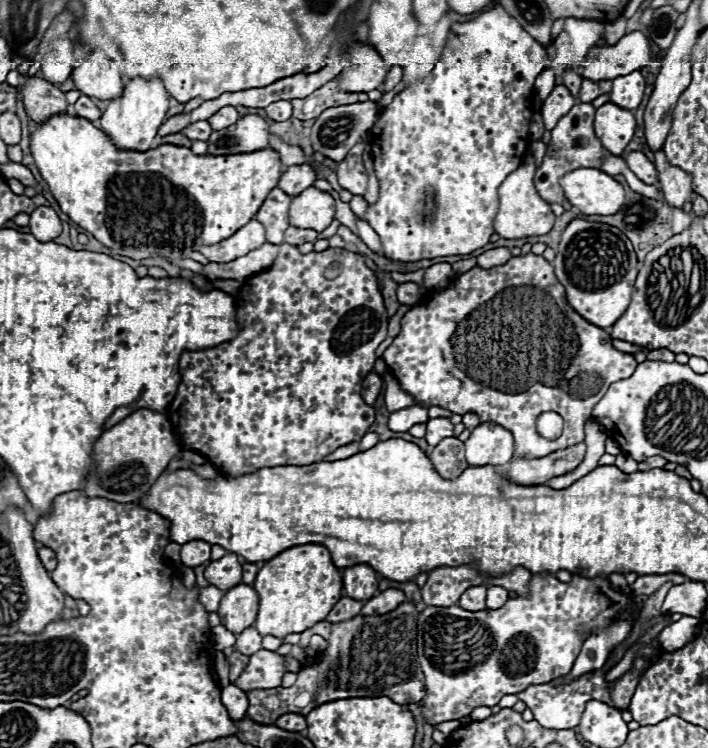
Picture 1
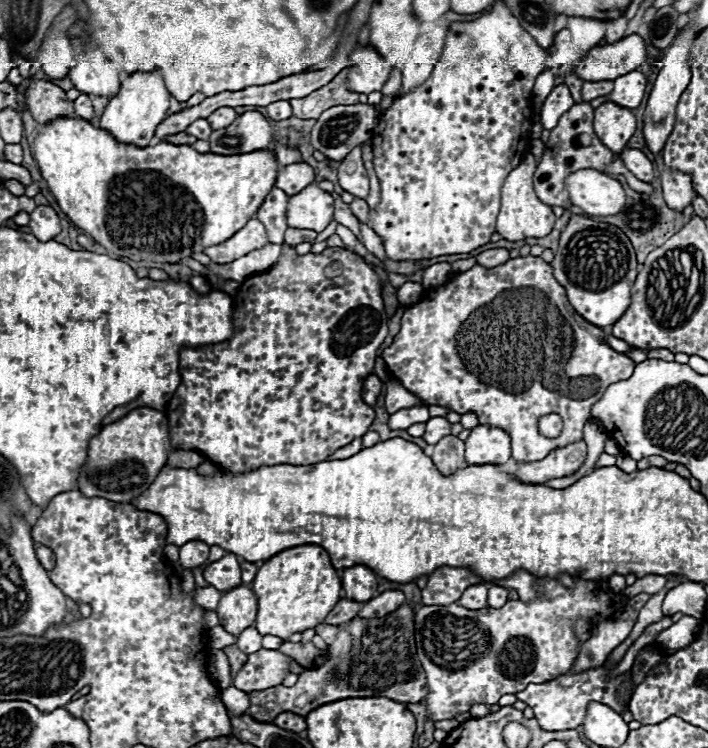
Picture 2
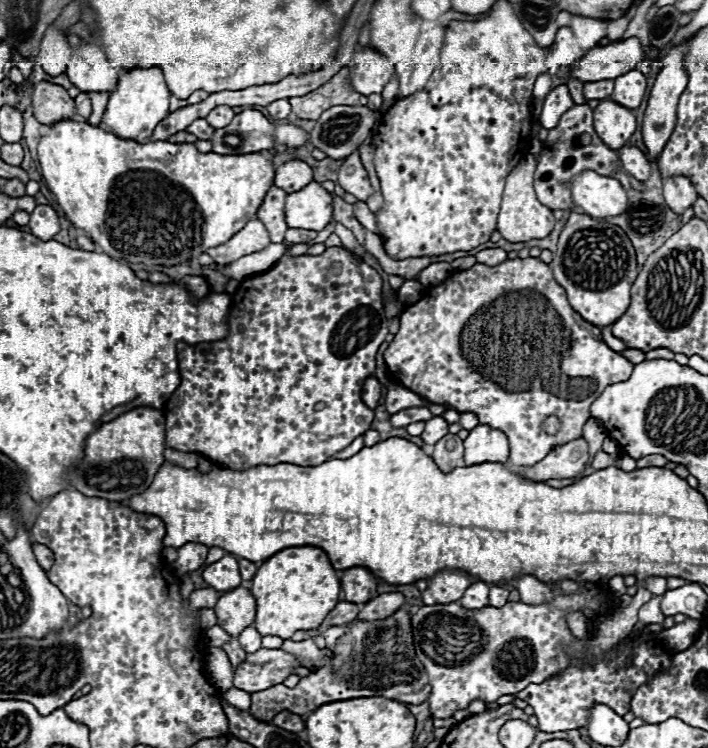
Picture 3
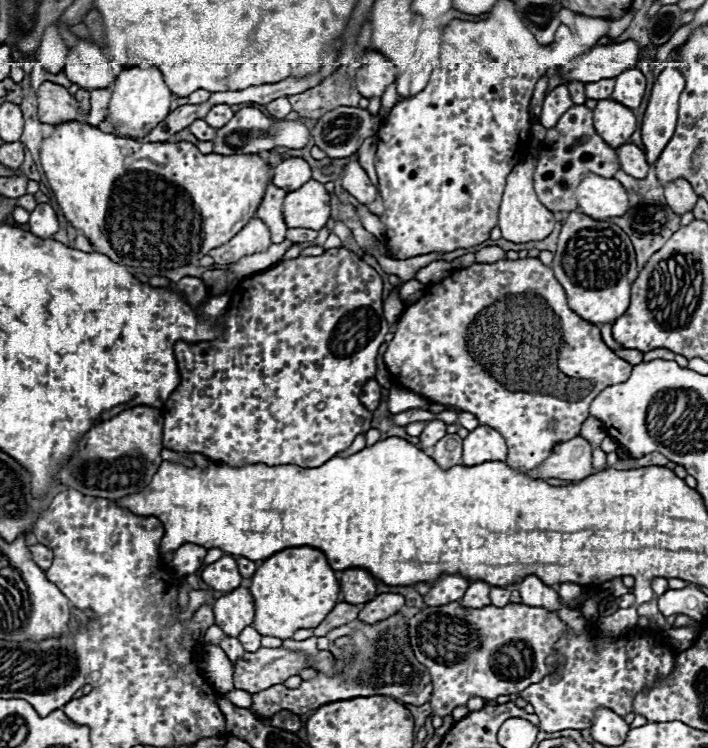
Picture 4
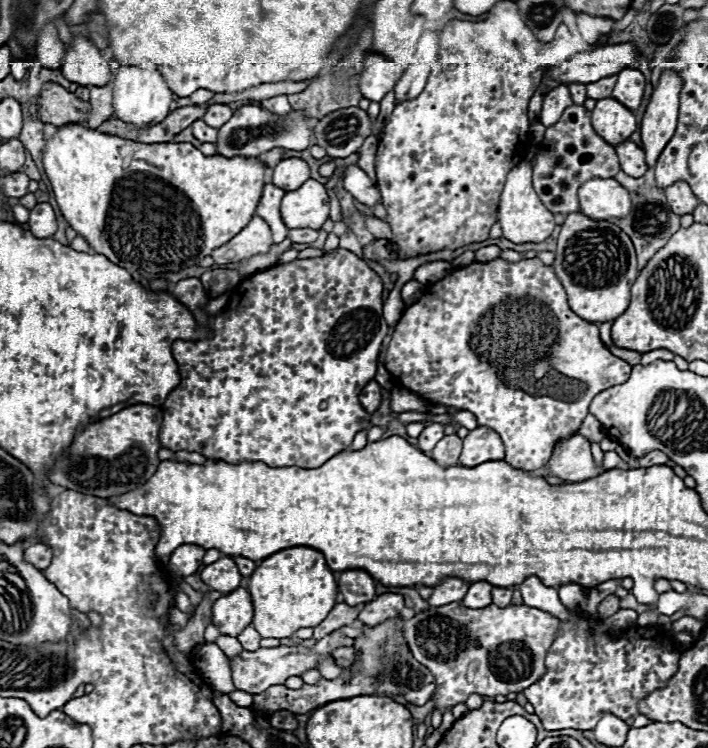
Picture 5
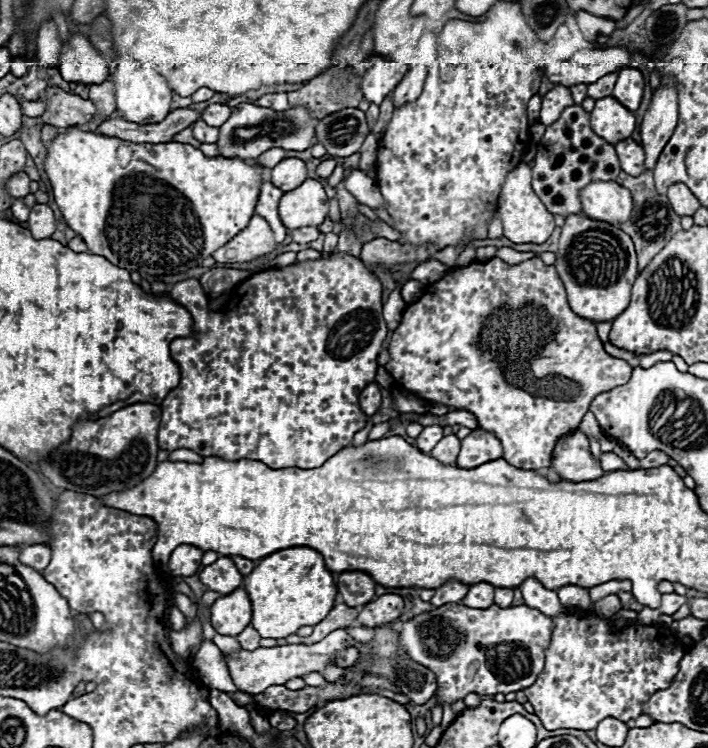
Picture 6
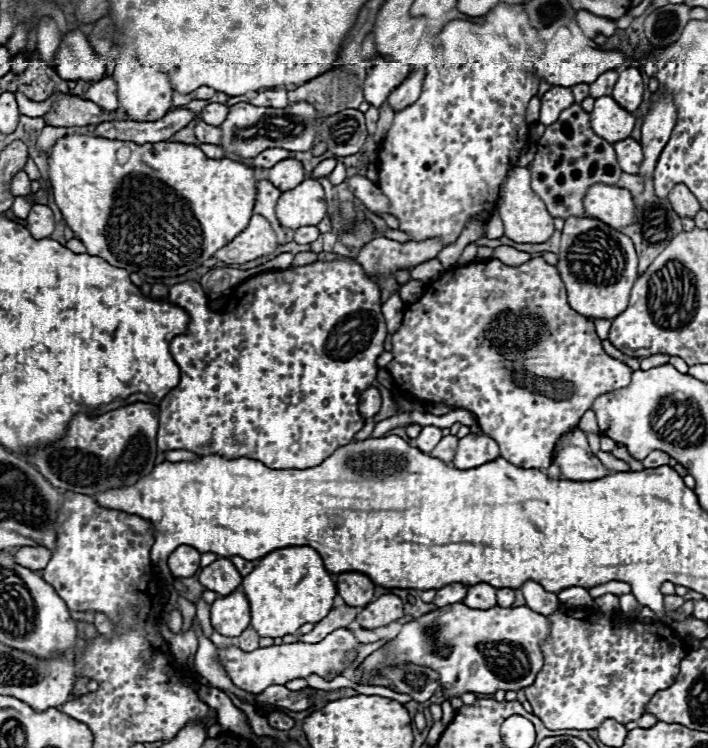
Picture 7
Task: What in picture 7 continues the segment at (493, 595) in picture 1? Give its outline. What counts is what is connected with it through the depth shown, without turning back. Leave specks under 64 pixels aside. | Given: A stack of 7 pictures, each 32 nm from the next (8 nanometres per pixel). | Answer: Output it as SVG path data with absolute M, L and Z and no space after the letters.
M498 588L496 590L496 604L502 606L502 608L508 608L512 606L514 602L514 590L512 588Z

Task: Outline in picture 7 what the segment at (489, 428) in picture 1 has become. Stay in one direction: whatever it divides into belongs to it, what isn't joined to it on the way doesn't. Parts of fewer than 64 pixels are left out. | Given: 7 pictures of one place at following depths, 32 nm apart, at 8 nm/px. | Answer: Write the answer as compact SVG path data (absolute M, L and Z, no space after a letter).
M472 432L464 438L460 438L458 442L458 452L454 456L454 468L476 468L476 466L482 466L490 460L496 460L500 458L500 446L498 442L484 434L484 432Z

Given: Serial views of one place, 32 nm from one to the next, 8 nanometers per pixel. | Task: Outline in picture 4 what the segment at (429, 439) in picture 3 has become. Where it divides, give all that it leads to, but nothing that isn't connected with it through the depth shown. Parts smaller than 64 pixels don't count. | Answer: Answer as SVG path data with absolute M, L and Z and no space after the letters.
M430 420L430 422L426 422L426 428L420 434L422 448L434 446L442 436L446 436L446 424L442 420Z

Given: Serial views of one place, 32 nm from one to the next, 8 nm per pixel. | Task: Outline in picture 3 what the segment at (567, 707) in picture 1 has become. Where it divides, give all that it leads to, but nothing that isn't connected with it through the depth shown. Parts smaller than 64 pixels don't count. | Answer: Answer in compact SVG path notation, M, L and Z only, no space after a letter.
M658 638L640 644L634 650L632 664L624 670L622 670L622 664L628 656L628 650L634 646L634 642L628 644L618 656L614 654L614 648L612 648L610 652L604 654L604 660L592 662L592 664L580 668L580 658L584 654L584 646L586 646L586 640L576 640L570 646L572 660L564 672L544 680L542 684L528 684L522 692L516 694L516 698L524 700L526 704L530 704L534 708L534 714L540 722L540 730L544 730L544 732L574 730L574 728L586 726L592 704L606 704L606 706L614 708L614 712L624 716L626 712L630 712L630 700L632 700L632 694L636 692L636 688L646 684L646 680L650 680L650 676L654 676L654 672L658 672L658 668L670 666L668 648Z

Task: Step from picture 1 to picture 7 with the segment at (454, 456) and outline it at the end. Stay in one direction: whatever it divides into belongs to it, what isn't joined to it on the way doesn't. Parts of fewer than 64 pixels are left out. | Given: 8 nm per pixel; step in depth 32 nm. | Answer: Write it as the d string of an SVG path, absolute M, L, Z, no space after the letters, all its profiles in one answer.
M450 434L450 436L444 436L438 442L438 446L430 452L430 456L442 460L444 464L450 464L454 460L454 456L456 456L456 448L458 448L458 438Z

